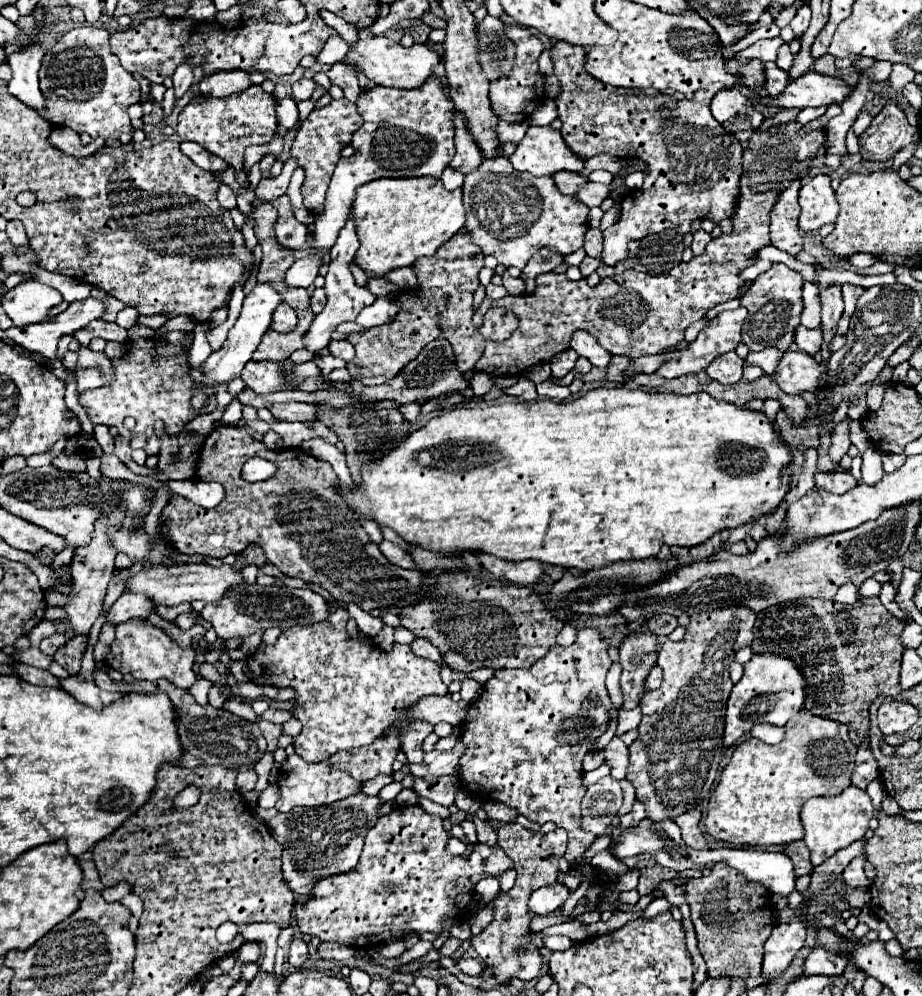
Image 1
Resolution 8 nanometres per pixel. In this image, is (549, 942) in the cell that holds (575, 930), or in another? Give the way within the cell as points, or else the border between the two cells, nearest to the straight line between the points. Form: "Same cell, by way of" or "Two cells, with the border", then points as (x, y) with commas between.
Two cells, with the border (543, 938), (551, 935), (564, 935), (569, 937), (573, 942)

